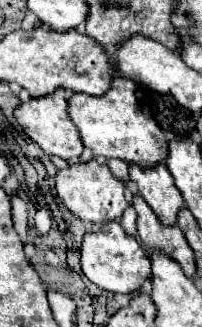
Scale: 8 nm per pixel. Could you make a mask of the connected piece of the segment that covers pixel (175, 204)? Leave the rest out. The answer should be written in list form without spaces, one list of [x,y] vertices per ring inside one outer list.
[[[130,165],[130,179],[138,185],[140,197],[158,215],[164,227],[176,225],[178,211],[184,207],[184,199],[174,185],[174,179],[166,165],[156,165],[154,169],[142,169]]]

